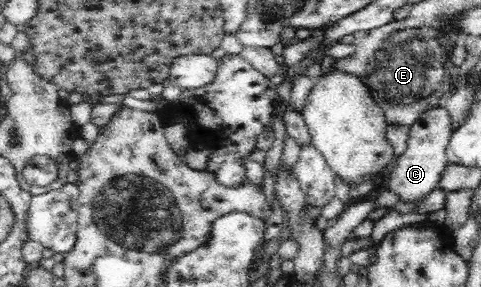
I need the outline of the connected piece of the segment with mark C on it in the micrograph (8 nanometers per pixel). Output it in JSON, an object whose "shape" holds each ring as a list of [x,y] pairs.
{"shape":[[[443,105],[427,109],[413,125],[409,126],[409,140],[407,150],[399,156],[395,167],[389,173],[387,191],[399,197],[399,203],[414,203],[419,206],[427,195],[439,186],[441,175],[447,167],[446,149],[453,133],[451,114]]]}

